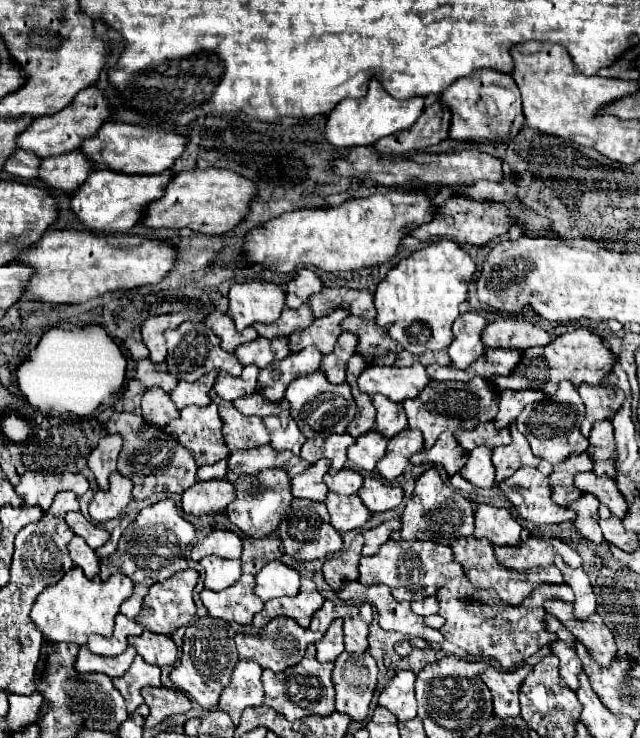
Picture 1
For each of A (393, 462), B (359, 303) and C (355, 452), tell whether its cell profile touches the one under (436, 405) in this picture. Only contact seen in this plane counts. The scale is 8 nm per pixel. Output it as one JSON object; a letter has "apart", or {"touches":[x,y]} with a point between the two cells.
{"A":{"touches":[421,434]},"B":"apart","C":"apart"}

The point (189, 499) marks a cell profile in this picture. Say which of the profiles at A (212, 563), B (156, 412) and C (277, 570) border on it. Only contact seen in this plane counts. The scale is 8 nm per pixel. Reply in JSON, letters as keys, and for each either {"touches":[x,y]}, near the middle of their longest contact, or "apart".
{"A":"apart","B":"apart","C":"apart"}

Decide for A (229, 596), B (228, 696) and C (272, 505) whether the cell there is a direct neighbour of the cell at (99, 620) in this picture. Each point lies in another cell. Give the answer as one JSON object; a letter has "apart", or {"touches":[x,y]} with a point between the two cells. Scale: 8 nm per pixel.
{"A":"apart","B":"apart","C":"apart"}

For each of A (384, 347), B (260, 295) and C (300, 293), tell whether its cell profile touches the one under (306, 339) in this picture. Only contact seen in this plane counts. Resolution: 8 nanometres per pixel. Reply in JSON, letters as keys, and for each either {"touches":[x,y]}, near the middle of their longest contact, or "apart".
{"A":{"touches":[342,320]},"B":"apart","C":"apart"}

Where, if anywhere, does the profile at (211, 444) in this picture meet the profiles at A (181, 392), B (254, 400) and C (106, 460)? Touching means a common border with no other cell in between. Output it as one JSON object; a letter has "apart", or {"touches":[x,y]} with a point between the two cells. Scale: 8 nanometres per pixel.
{"A":{"touches":[196,405]},"B":"apart","C":"apart"}

